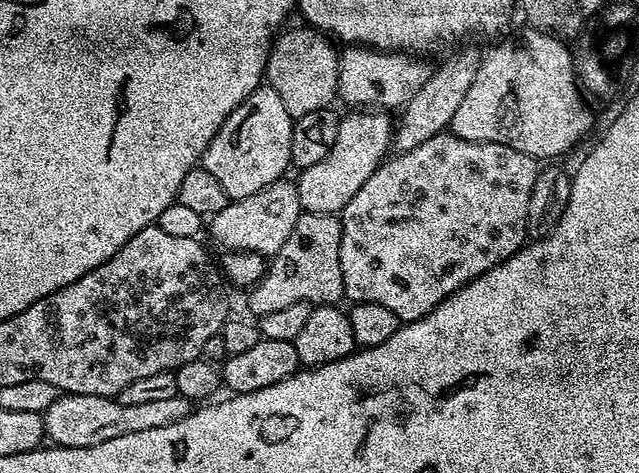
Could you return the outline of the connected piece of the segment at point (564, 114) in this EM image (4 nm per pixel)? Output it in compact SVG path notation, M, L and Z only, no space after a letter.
M526 28L523 34L506 38L499 46L485 51L478 65L476 80L472 80L464 101L452 115L449 133L469 142L504 144L508 148L516 148L516 152L524 152L539 160L558 160L566 155L591 133L590 126L592 130L596 118L592 110L590 114L590 106L585 102L587 99L574 72L574 54L562 42L565 41L561 37L545 30Z

